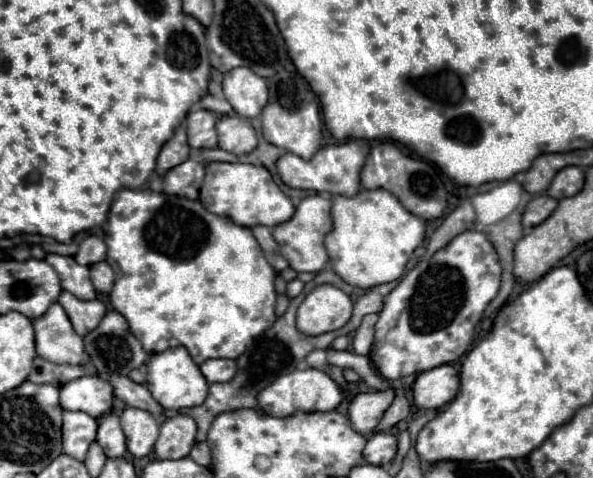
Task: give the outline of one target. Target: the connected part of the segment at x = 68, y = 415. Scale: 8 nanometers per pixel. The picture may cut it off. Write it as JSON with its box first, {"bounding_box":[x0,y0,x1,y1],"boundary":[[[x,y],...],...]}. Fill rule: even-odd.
{"bounding_box":[63,411,97,461],"boundary":[[[63,411],[63,453],[65,455],[83,461],[89,445],[95,441],[95,433],[97,433],[97,419],[81,411]]]}

